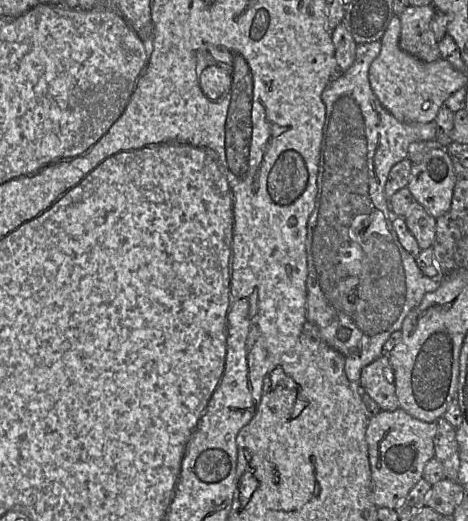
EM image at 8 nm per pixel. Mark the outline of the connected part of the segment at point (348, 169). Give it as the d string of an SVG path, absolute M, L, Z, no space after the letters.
M375 41L370 43L357 44L356 56L353 65L341 76L333 77L322 93L322 100L325 104L326 115L323 126L323 138L320 148L320 158L317 176L317 195L315 206L307 223L306 253L307 253L307 321L316 326L320 338L331 348L338 351L345 359L345 373L347 378L356 384L360 383L361 371L368 364L372 363L384 354L383 346L391 334L401 330L402 324L409 313L420 304L425 294L438 289L442 283L442 278L446 275L440 275L438 278L429 278L423 274L417 265L416 258L409 254L401 245L398 236L394 230L394 216L389 202L385 197L385 184L387 182L390 170L398 162L407 159L408 147L411 143L418 141L435 140L436 125L433 122L428 123L405 123L397 120L388 112L375 96L369 81L369 69L372 62L379 55L381 42Z

